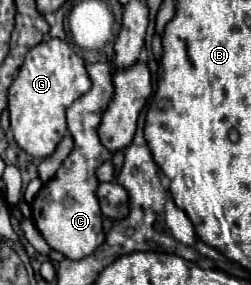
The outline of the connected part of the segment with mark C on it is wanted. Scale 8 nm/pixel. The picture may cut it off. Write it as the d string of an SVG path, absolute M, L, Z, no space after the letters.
M87 64L89 78L93 82L91 90L83 94L79 100L73 102L73 106L67 110L67 126L69 134L73 138L73 150L63 160L55 176L43 184L43 188L37 192L33 204L31 204L31 218L49 244L51 250L61 252L69 260L81 260L95 252L99 244L105 242L103 232L103 216L97 200L97 186L99 180L95 176L95 170L105 162L113 158L113 152L109 152L97 134L99 122L103 112L107 110L109 102L113 100L113 82L111 82L111 70L107 64Z

